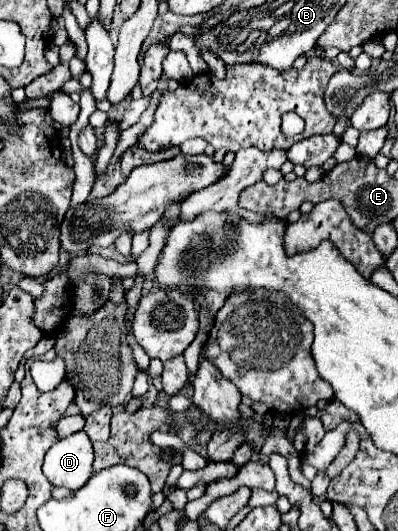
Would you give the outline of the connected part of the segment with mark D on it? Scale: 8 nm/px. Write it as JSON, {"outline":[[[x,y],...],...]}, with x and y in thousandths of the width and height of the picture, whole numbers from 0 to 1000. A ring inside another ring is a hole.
{"outline":[[[214,814],[153,825],[113,859],[108,893],[133,915],[198,923],[234,896],[234,832]]]}

